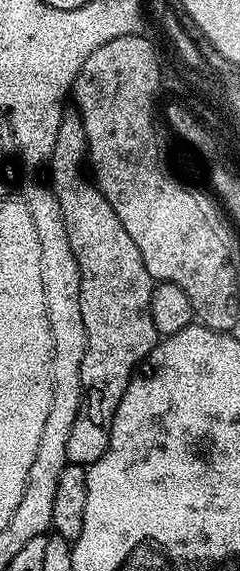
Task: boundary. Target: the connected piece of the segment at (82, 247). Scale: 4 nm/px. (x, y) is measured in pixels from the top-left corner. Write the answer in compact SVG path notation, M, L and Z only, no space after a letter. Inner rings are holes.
M66 111L59 128L59 138L56 139L53 159L49 161L47 168L48 171L53 171L51 187L63 210L67 238L71 238L71 250L75 254L75 262L79 262L81 275L79 310L83 310L83 326L87 330L89 348L85 351L81 367L81 405L79 414L75 414L75 426L71 426L71 438L67 438L67 458L70 464L86 466L103 458L111 438L111 422L115 418L115 410L119 410L119 402L129 381L133 379L139 365L149 357L159 339L155 322L151 322L154 278L147 266L143 266L143 254L139 254L139 246L135 246L135 242L131 242L131 234L123 230L119 214L115 214L111 202L107 202L105 195L87 175L85 167L88 150L85 123L76 111Z

